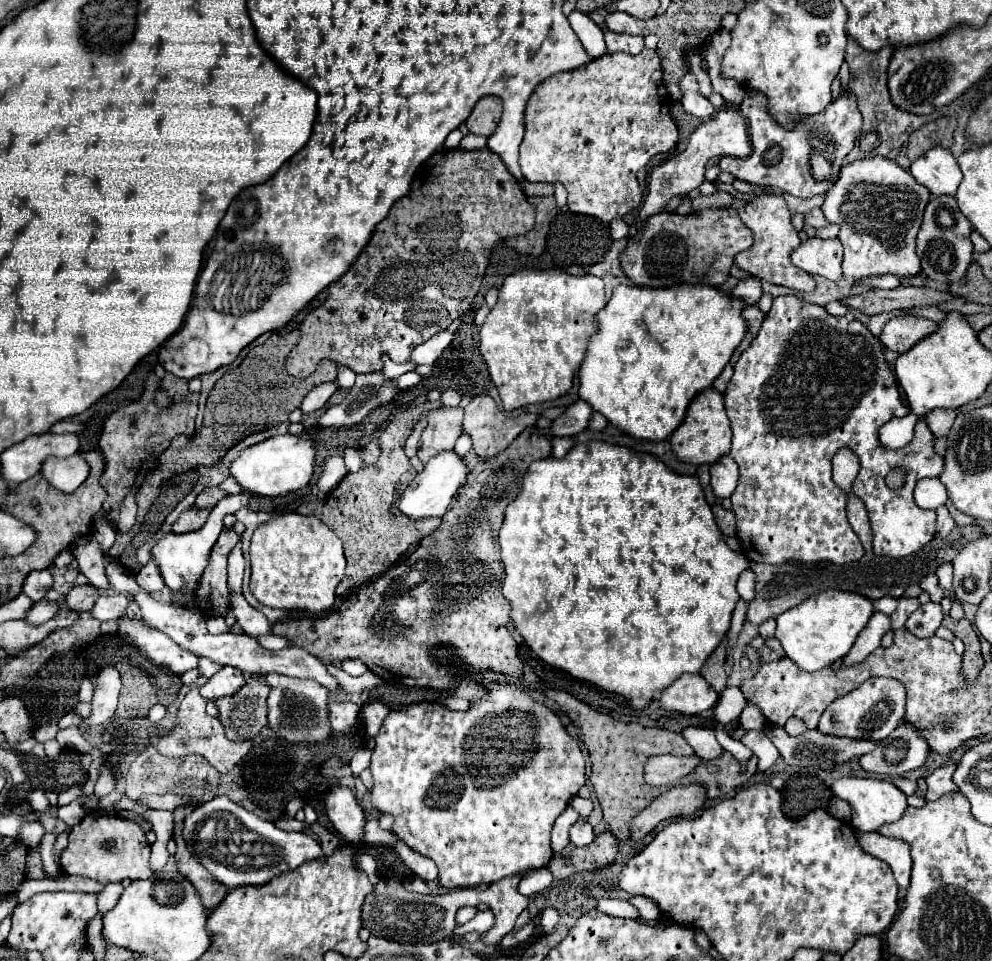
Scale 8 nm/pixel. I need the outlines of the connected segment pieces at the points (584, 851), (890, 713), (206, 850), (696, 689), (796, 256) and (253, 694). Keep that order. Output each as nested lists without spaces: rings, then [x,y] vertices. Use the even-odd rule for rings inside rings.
[[[601,832],[589,846],[573,848],[567,862],[557,862],[557,856],[553,856],[547,868],[555,880],[565,880],[571,874],[607,868],[615,862],[615,856],[617,856],[617,838],[613,838],[609,832]]]
[[[871,678],[853,692],[831,702],[821,716],[817,730],[833,736],[865,738],[881,742],[901,724],[903,714],[905,714],[905,688],[901,686],[901,682],[891,678]]]
[[[227,796],[223,804],[223,830],[221,824],[217,824],[213,830],[207,830],[209,820],[211,818],[209,812],[205,812],[205,806],[197,808],[189,818],[185,818],[183,834],[189,842],[189,850],[197,854],[199,862],[231,890],[239,886],[263,886],[283,872],[299,868],[303,862],[325,858],[319,842],[309,834],[285,832],[277,828],[275,822],[261,820],[243,806],[231,802]]]
[[[683,674],[661,694],[661,708],[669,714],[701,714],[717,704],[719,694],[699,674]]]
[[[809,238],[803,242],[793,254],[791,260],[797,268],[823,276],[827,280],[841,280],[841,260],[843,260],[843,246],[839,238],[823,240],[823,238]]]
[[[251,676],[233,698],[219,698],[215,702],[219,710],[217,718],[229,740],[253,740],[261,732],[267,724],[267,694],[269,686],[265,686],[261,678]]]

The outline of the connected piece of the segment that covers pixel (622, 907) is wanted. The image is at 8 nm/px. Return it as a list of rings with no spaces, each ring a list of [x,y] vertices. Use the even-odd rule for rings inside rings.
[[[599,900],[597,910],[607,916],[617,916],[617,918],[629,918],[629,920],[639,918],[637,908],[627,900]]]

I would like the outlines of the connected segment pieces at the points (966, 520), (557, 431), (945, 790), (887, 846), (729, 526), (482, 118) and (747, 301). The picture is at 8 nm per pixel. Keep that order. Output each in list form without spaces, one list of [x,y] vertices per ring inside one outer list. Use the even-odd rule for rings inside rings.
[[[949,499],[946,502],[946,506],[957,525],[968,526],[973,524],[974,519],[957,510]]]
[[[577,400],[575,404],[571,404],[551,426],[551,432],[555,436],[573,436],[579,434],[581,430],[587,428],[589,424],[589,416],[593,410],[589,410],[589,404],[583,400]]]
[[[945,764],[941,768],[937,768],[929,778],[927,778],[927,794],[925,800],[937,800],[943,794],[951,794],[957,792],[957,784],[951,780],[955,770],[955,764]]]
[[[857,832],[857,842],[873,858],[881,858],[891,870],[901,888],[909,888],[911,878],[911,854],[909,846],[905,846],[901,840],[887,838],[883,834],[865,834]]]
[[[715,504],[713,506],[713,516],[715,516],[715,522],[719,524],[719,528],[725,536],[735,536],[735,516],[733,516],[731,510],[725,510],[723,506]]]
[[[487,96],[487,98],[479,100],[477,106],[473,108],[471,116],[465,122],[469,132],[489,138],[495,132],[497,124],[499,124],[501,108],[503,108],[501,106],[501,98],[497,98],[497,96]]]
[[[749,278],[749,280],[743,280],[739,282],[733,290],[731,290],[731,296],[741,300],[743,306],[753,306],[759,302],[761,298],[761,282],[757,282],[757,278]]]

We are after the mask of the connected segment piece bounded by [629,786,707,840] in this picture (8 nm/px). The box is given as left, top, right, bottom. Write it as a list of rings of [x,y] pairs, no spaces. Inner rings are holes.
[[[675,786],[657,796],[643,812],[633,818],[629,826],[629,840],[645,838],[663,820],[691,816],[705,802],[705,790],[701,790],[701,786]]]

